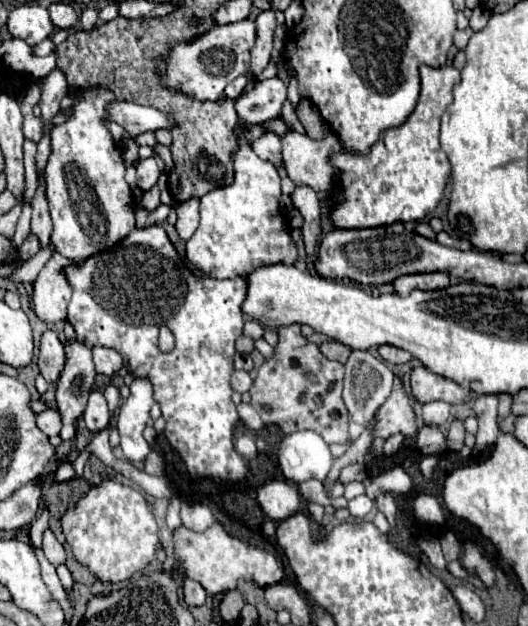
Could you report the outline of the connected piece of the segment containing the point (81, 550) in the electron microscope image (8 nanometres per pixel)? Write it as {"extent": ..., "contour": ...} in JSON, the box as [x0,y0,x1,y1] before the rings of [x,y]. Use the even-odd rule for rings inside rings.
{"extent":[62,479,158,583],"contour":[[[108,479],[102,485],[96,485],[90,489],[90,493],[76,503],[74,509],[68,509],[66,515],[62,517],[62,529],[72,545],[74,557],[84,563],[98,579],[118,583],[118,581],[128,581],[136,573],[142,573],[144,567],[154,559],[156,547],[158,547],[158,525],[152,515],[152,507],[146,503],[144,495],[120,481]]]}

